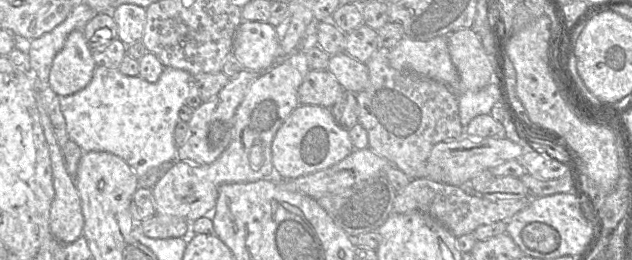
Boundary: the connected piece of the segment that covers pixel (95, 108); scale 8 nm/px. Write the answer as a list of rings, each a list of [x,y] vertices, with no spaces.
[[[97,66],[85,88],[59,98],[68,137],[84,152],[105,151],[122,158],[140,180],[146,178],[152,171],[169,166],[177,160],[178,147],[175,144],[174,130],[180,120],[179,110],[185,104],[191,81],[193,76],[190,73],[172,67],[164,67],[159,80],[150,83],[139,75],[127,76],[118,69]]]

